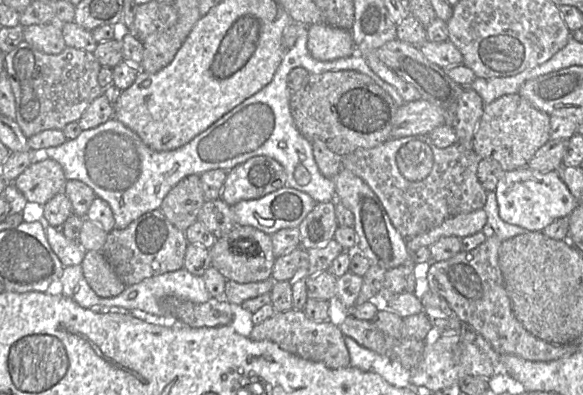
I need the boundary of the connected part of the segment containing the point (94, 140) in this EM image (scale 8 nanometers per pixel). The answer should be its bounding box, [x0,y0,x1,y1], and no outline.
[45,26,404,229]

